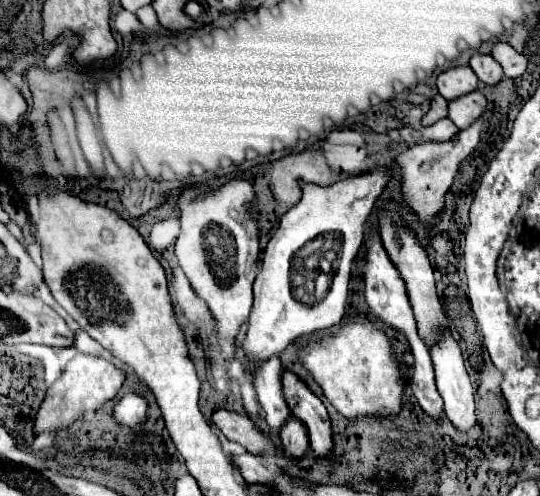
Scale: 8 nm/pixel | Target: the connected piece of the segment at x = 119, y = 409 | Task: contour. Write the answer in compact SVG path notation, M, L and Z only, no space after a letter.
M129 392L125 394L117 404L115 404L115 422L117 424L125 424L125 426L139 426L145 422L145 414L147 414L147 400L137 394L137 392Z

